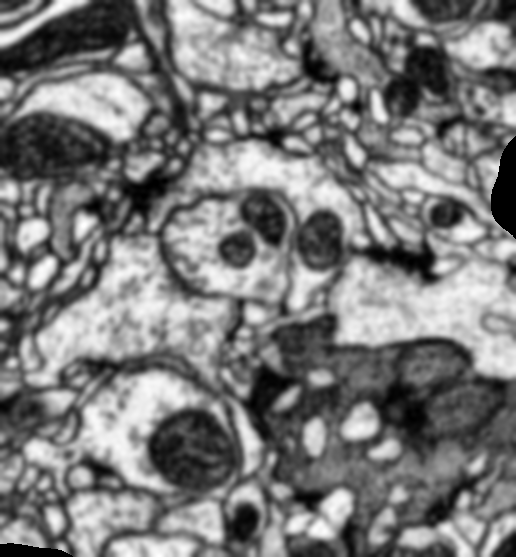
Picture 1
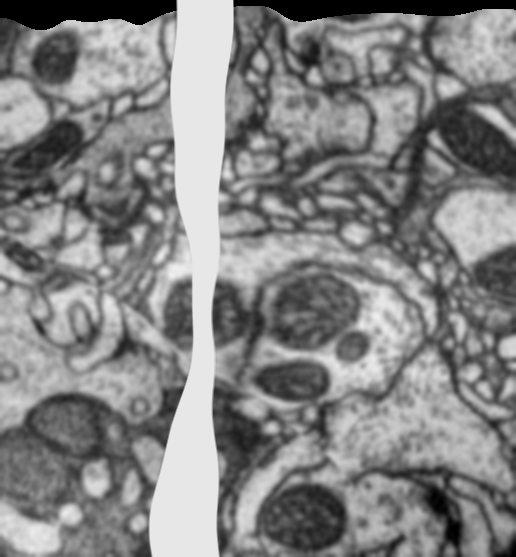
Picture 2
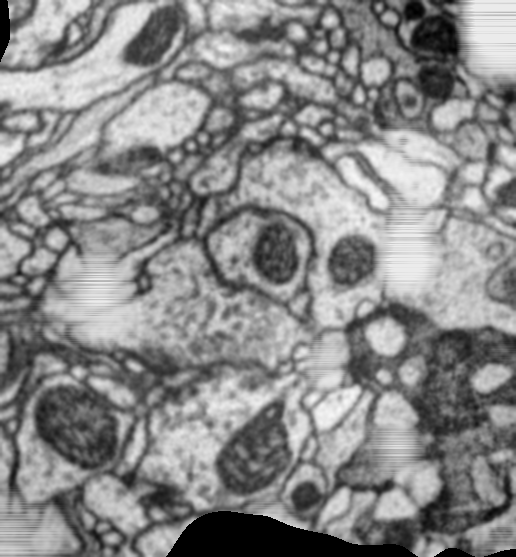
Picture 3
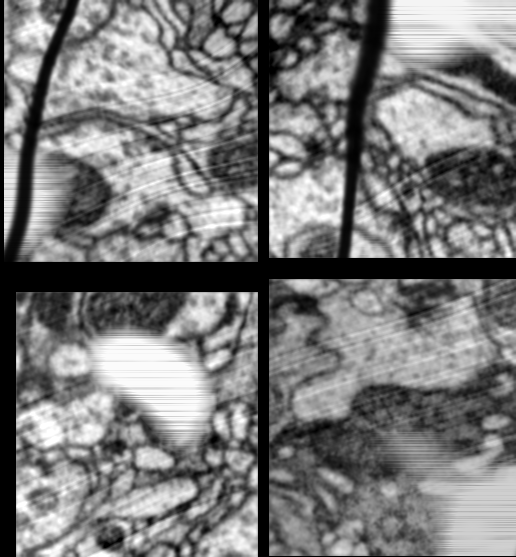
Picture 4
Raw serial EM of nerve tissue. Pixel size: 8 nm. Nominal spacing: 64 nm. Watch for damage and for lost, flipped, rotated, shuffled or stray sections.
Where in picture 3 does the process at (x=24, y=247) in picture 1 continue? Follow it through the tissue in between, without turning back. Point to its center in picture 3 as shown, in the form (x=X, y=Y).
(x=40, y=262)

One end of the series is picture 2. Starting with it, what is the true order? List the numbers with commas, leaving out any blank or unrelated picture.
2, 1, 4, 3

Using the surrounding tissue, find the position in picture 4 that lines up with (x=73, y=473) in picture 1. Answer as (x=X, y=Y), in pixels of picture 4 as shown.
(x=185, y=223)

